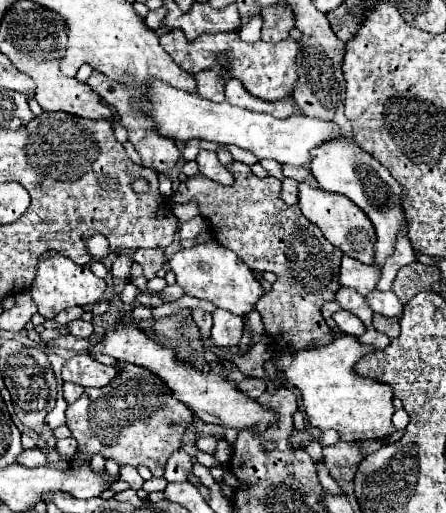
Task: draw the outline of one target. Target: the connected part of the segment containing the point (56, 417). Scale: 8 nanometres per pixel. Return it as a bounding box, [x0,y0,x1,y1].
[47,381,67,429]

